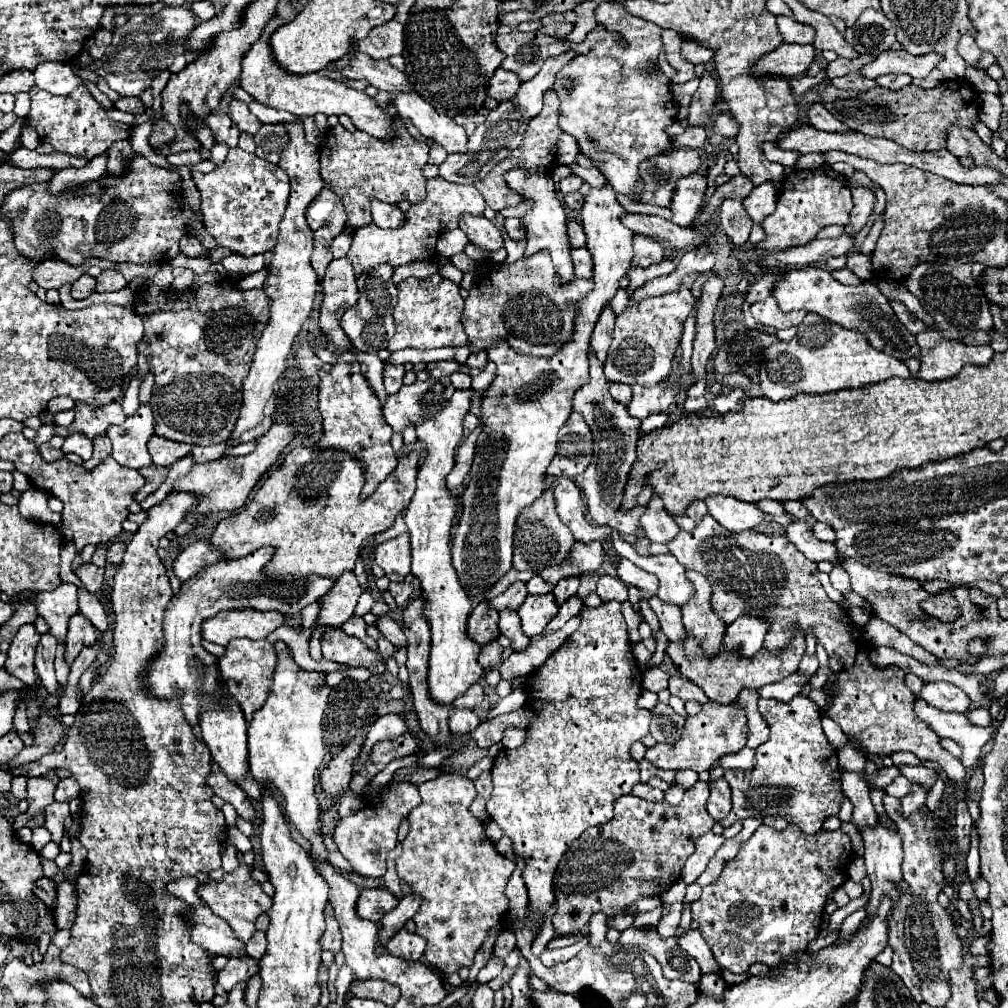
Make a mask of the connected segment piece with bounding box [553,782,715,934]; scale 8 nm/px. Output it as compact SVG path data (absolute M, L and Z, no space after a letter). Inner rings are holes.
M707 782L691 786L677 806L665 800L647 802L633 794L621 796L614 804L613 820L585 830L557 866L555 900L559 910L553 916L555 932L585 932L595 912L613 916L637 898L665 894L681 878L687 858L695 852L697 838L715 824L707 816L705 802Z

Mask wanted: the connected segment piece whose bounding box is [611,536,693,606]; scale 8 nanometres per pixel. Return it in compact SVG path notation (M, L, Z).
M611 536L615 552L619 556L631 560L635 566L655 574L659 578L659 592L657 596L663 602L683 606L693 592L693 584L685 578L685 568L675 560L671 554L659 554L659 556L639 556L631 544L619 540L619 536Z

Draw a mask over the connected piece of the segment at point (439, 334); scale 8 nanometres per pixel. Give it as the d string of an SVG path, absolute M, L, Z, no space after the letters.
M433 274L425 280L407 278L397 284L399 300L393 308L393 320L397 326L395 336L389 340L389 350L403 350L403 348L417 348L417 350L431 350L431 348L445 348L445 346L465 346L467 334L461 324L463 314L463 298L459 296L459 286L451 280L445 280L439 274Z

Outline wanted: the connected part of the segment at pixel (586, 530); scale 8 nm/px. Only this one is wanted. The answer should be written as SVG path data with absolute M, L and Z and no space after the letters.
M545 476L545 484L547 488L551 488L553 484L553 492L555 492L555 502L557 502L557 510L559 510L559 518L563 520L563 524L567 524L575 536L575 540L579 542L605 542L605 538L611 534L611 528L595 528L591 526L585 516L583 516L583 502L581 502L581 490L575 486L573 480L561 476Z

